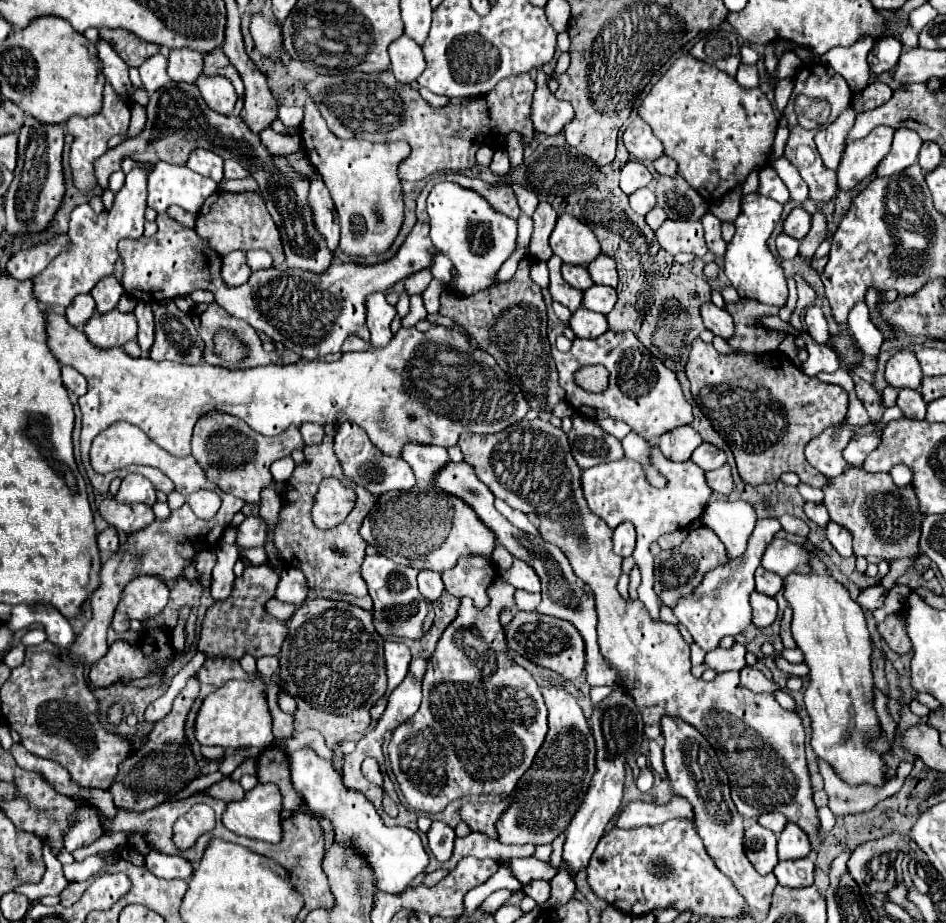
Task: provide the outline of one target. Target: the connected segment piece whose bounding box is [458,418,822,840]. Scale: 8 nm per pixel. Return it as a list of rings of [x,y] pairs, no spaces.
[[[522,418],[518,424],[508,426],[498,434],[462,434],[458,446],[464,454],[464,460],[476,468],[478,478],[492,490],[496,498],[504,500],[508,506],[520,512],[534,512],[540,516],[542,538],[550,544],[556,544],[566,554],[574,574],[588,584],[596,602],[600,652],[604,660],[614,670],[618,670],[620,688],[634,698],[644,718],[644,724],[658,724],[664,716],[688,722],[710,742],[710,746],[714,746],[722,768],[730,776],[732,800],[744,818],[758,818],[764,812],[780,812],[788,818],[788,822],[798,824],[810,838],[822,840],[818,808],[812,802],[810,774],[804,756],[804,726],[798,712],[784,710],[768,692],[754,694],[746,690],[740,684],[738,672],[718,674],[712,682],[704,682],[702,678],[692,676],[690,646],[684,642],[678,628],[668,622],[652,620],[642,602],[626,602],[618,594],[616,582],[622,574],[622,558],[612,552],[612,530],[606,526],[606,522],[592,514],[590,508],[586,508],[586,500],[580,486],[582,470],[570,454],[566,434],[540,418]]]

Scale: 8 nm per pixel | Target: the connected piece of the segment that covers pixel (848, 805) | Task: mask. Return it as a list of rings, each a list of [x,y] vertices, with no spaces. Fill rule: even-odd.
[[[818,760],[820,766],[820,774],[824,778],[824,790],[828,794],[828,808],[832,810],[834,816],[846,816],[846,814],[860,814],[870,810],[872,806],[876,806],[880,800],[892,796],[898,792],[898,788],[902,786],[904,778],[912,772],[913,763],[902,762],[896,776],[888,778],[886,786],[882,788],[872,788],[872,786],[848,786],[846,782],[842,782],[834,770],[830,770],[830,766],[826,766],[824,762]]]

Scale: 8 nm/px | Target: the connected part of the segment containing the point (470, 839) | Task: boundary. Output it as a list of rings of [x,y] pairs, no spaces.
[[[472,832],[466,838],[456,838],[456,848],[452,854],[450,862],[438,862],[436,858],[430,858],[430,866],[428,872],[438,870],[438,868],[448,868],[452,870],[460,858],[464,856],[474,856],[474,858],[522,858],[522,856],[530,856],[534,852],[534,846],[504,846],[498,840],[482,834],[482,832]]]

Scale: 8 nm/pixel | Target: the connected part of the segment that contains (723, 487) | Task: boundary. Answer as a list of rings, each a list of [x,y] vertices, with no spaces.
[[[724,464],[718,470],[710,470],[706,472],[706,482],[714,492],[720,492],[724,496],[728,496],[734,488],[732,484],[732,472],[730,472],[730,464]]]

